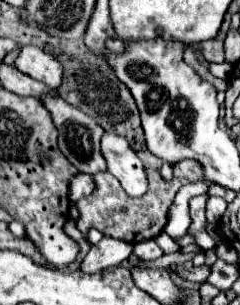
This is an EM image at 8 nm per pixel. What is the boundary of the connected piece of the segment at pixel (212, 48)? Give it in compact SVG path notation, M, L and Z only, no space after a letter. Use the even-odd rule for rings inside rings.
M210 39L200 43L202 45L202 55L208 63L222 63L224 61L224 45L218 39Z

